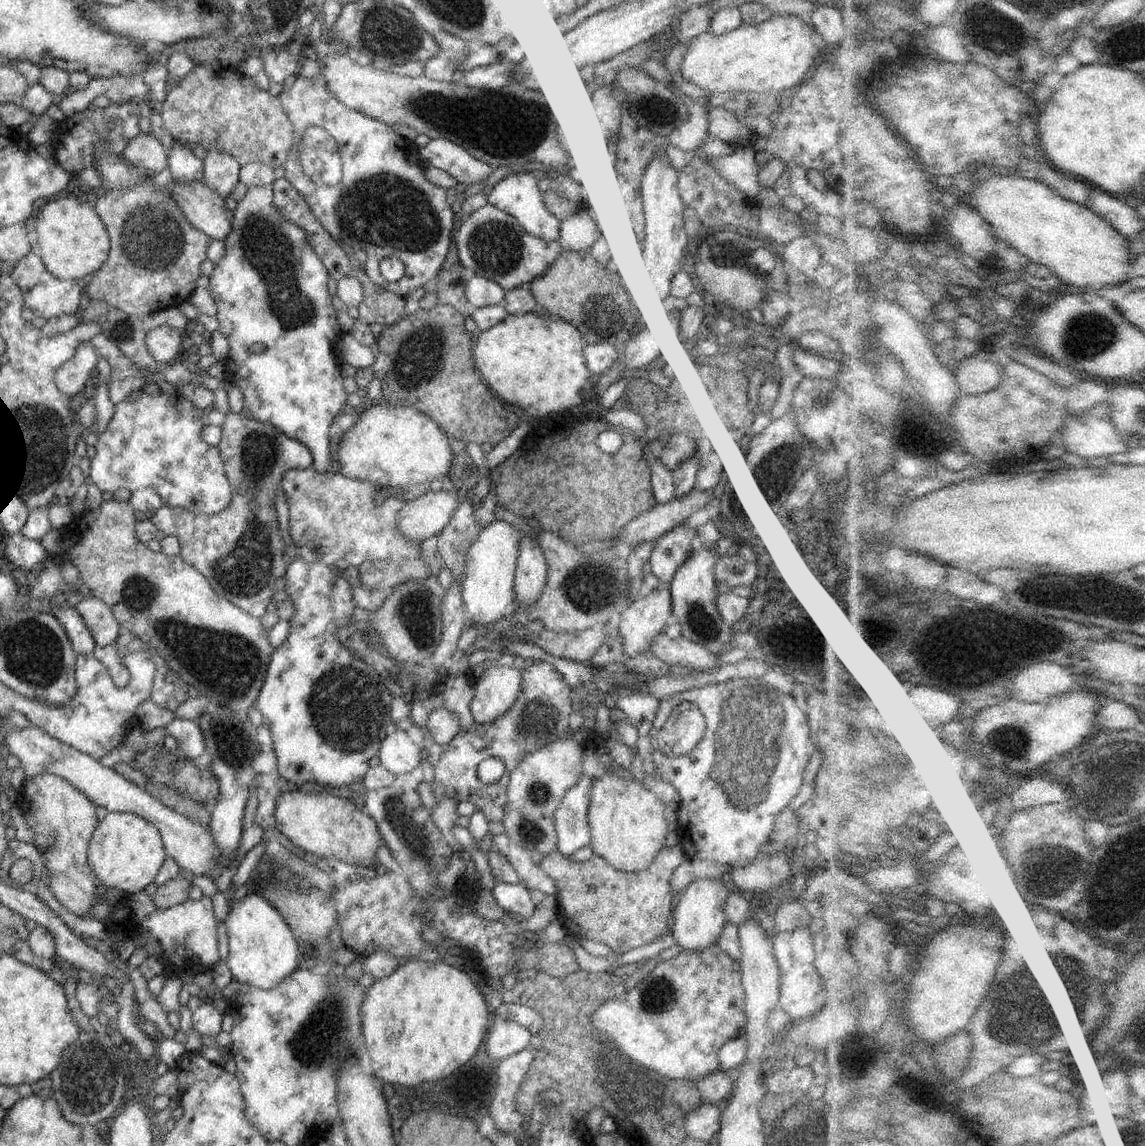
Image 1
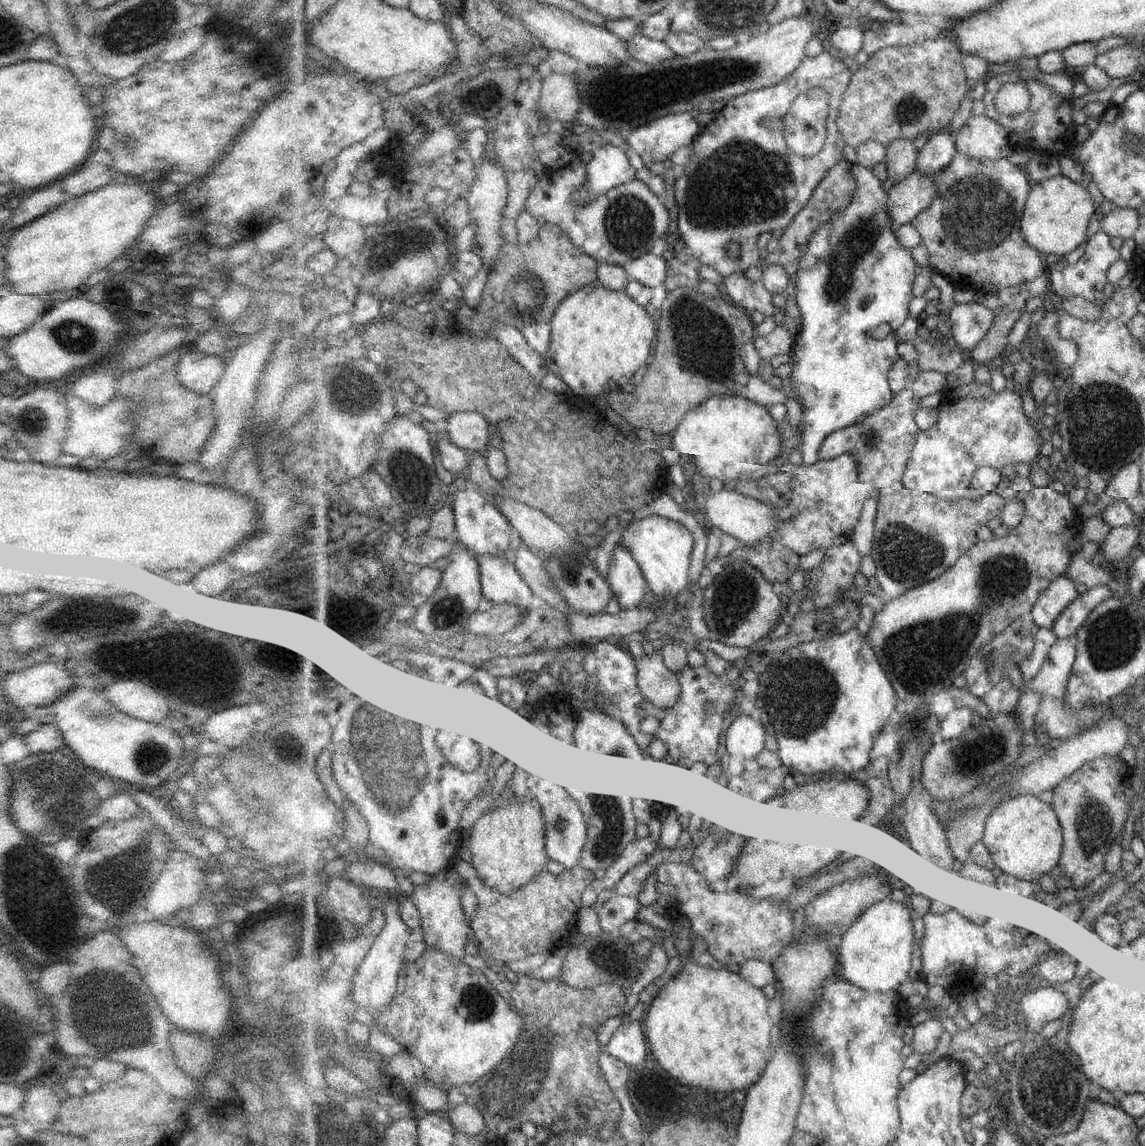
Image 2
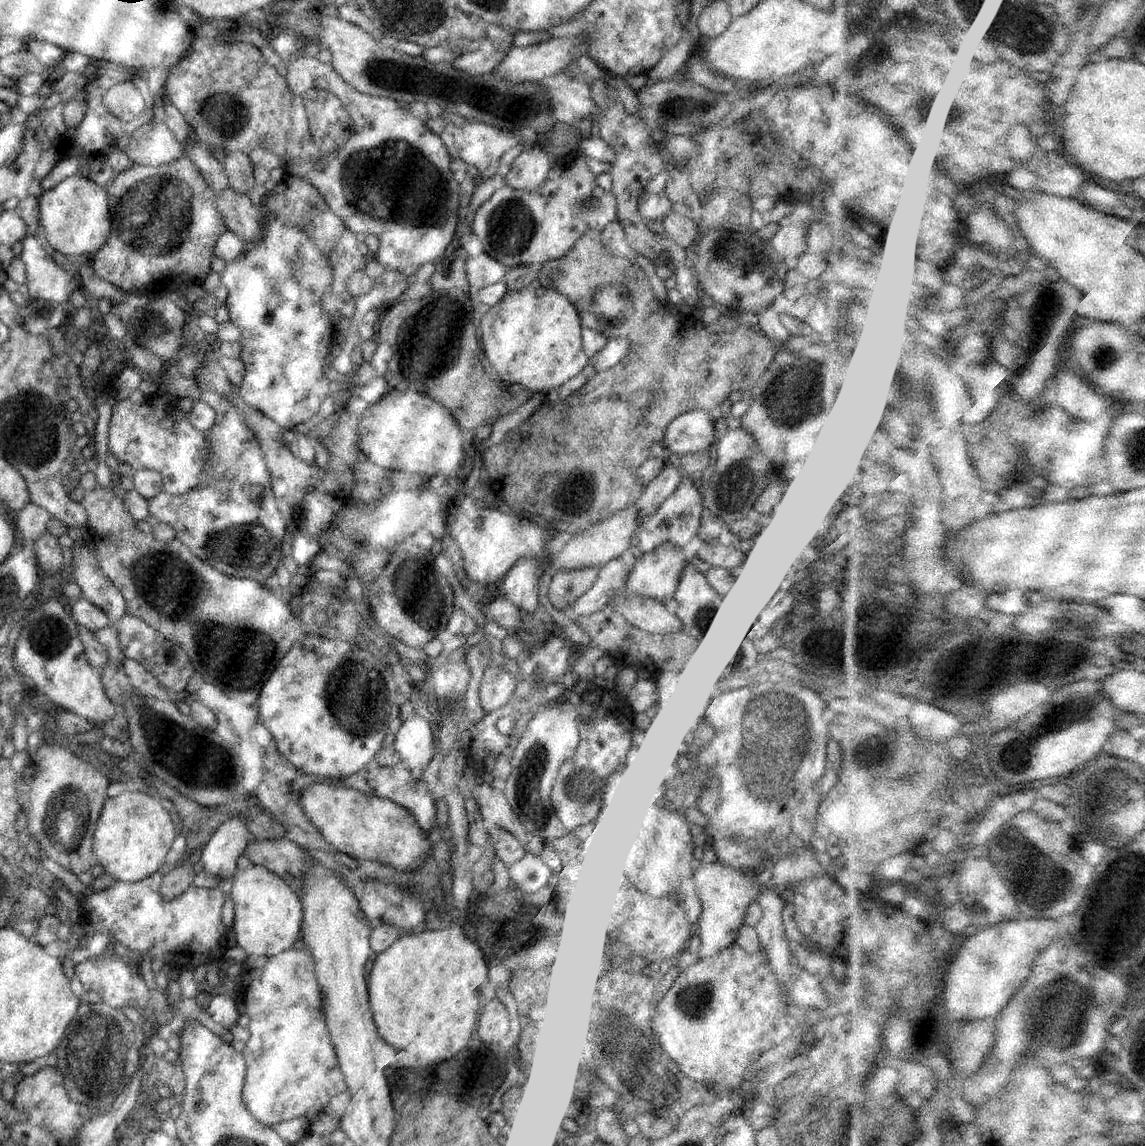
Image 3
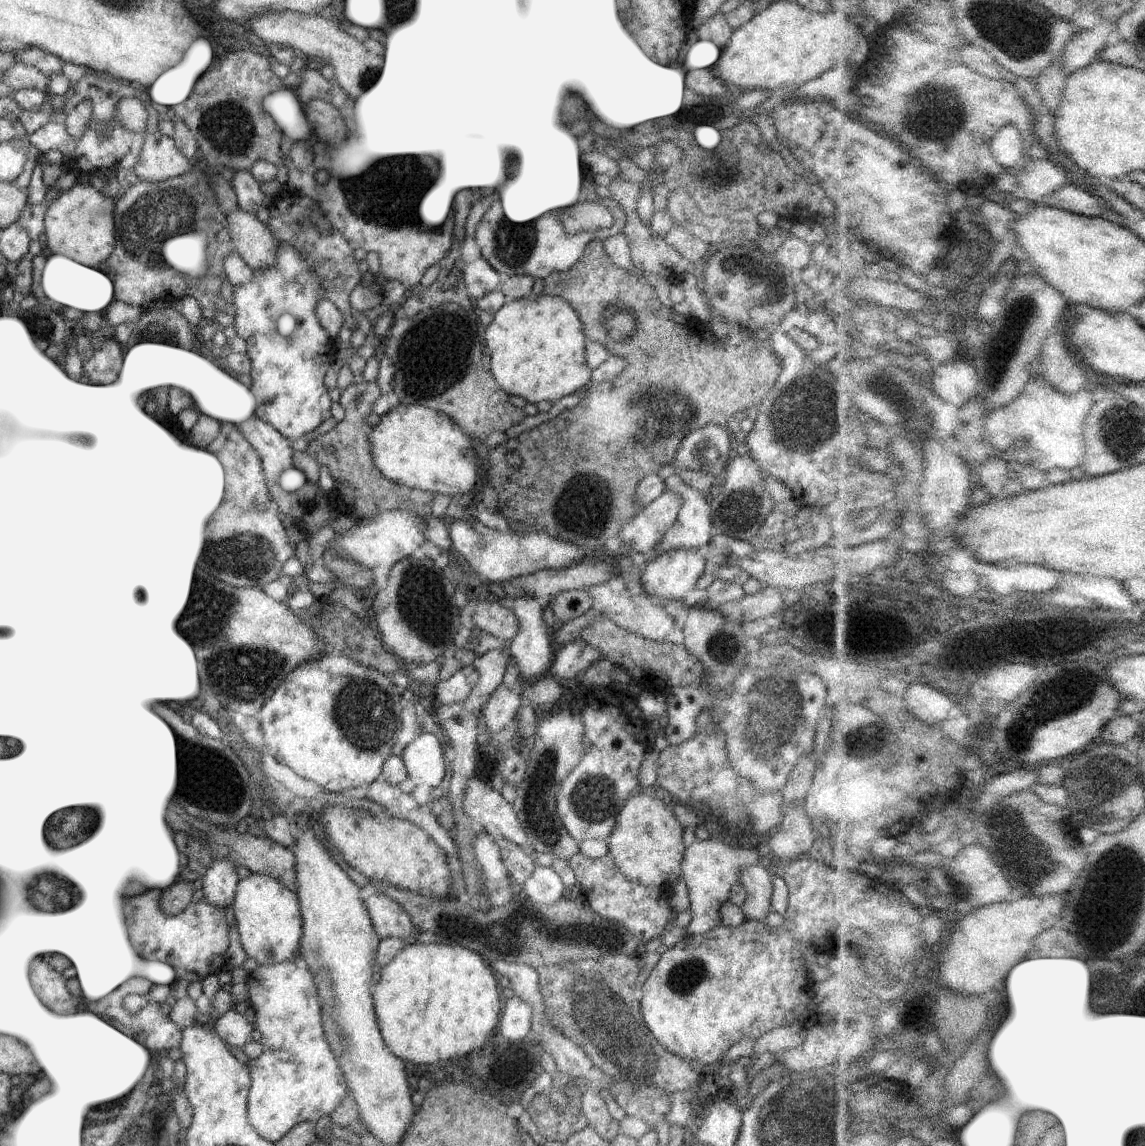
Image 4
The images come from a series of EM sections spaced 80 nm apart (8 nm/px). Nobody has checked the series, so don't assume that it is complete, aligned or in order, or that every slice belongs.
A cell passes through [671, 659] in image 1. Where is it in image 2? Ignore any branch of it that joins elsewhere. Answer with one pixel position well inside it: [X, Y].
[500, 619]

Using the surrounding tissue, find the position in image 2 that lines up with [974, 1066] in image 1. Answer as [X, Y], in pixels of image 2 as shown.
[170, 1074]

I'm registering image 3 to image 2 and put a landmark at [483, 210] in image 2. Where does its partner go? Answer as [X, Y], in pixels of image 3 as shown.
[655, 220]

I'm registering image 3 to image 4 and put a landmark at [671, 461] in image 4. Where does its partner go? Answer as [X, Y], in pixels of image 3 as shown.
[661, 446]

